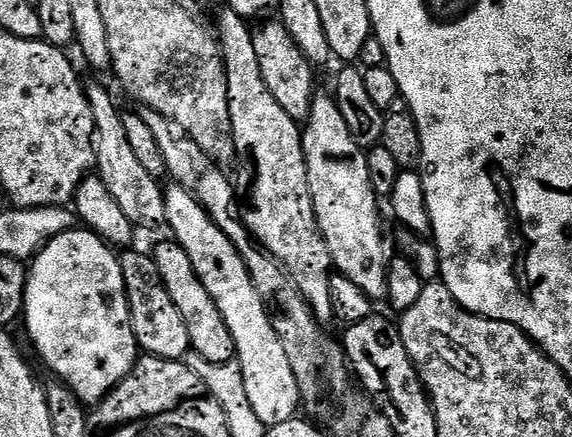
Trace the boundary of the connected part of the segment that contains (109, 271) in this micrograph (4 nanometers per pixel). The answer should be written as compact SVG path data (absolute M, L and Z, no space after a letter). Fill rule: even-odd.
M73 230L67 232L51 240L49 244L45 244L44 247L36 253L28 268L28 281L26 282L26 290L24 291L22 324L23 320L25 326L28 327L28 336L32 339L32 344L36 347L37 354L44 359L45 366L56 375L53 377L59 378L63 383L67 384L68 389L70 389L70 391L79 398L80 403L85 406L95 406L99 404L112 389L118 386L118 382L122 382L122 378L126 378L126 374L130 374L130 370L137 362L138 345L134 338L134 330L132 329L132 319L130 318L128 299L126 298L126 290L124 289L120 257L109 245L105 244L95 232L89 232L87 230Z

